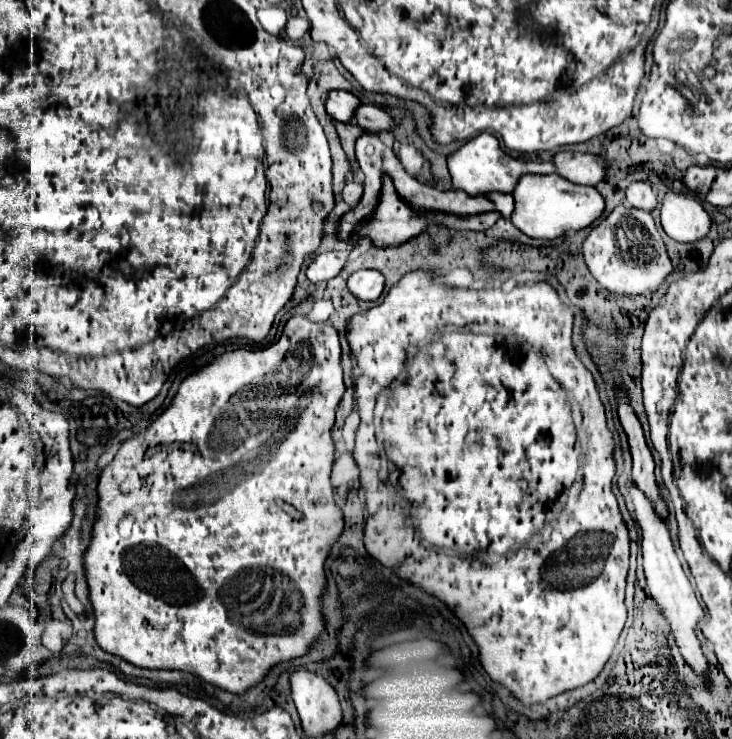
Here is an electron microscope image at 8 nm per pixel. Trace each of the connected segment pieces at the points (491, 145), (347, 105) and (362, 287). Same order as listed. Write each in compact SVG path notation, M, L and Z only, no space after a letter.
M480 133L478 137L466 141L458 151L448 155L448 169L450 169L450 175L454 179L456 189L466 191L468 195L484 195L484 193L492 193L492 191L512 193L514 185L518 183L518 179L522 175L526 175L526 173L550 175L556 171L550 161L536 163L536 161L522 161L522 159L510 157L508 153L504 153L500 149L498 139L490 133Z
M330 91L326 99L328 115L332 115L336 121L342 123L352 121L358 107L360 107L360 99L350 91Z
M362 269L350 275L348 289L362 301L376 301L384 291L384 275L376 269Z

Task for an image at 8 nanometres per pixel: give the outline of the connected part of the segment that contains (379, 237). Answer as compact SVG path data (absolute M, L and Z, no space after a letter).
M388 175L382 177L382 191L376 205L376 211L358 225L358 237L370 237L374 245L386 247L404 243L414 235L428 231L428 221L414 213L412 207L398 195L394 183Z

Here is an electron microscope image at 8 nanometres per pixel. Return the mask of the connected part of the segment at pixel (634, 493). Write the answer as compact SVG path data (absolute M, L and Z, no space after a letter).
M628 481L628 493L632 497L632 505L634 505L634 519L640 527L640 539L642 539L642 557L644 557L644 573L646 573L646 581L648 581L648 589L652 593L652 597L658 601L662 615L668 619L672 633L676 637L676 643L680 647L682 657L686 659L686 663L690 663L690 667L702 675L706 671L706 659L704 653L700 649L698 637L694 633L694 625L698 623L698 619L702 617L702 607L690 587L688 577L682 571L682 565L674 553L672 541L670 541L670 533L666 527L666 521L654 511L652 501L632 483Z

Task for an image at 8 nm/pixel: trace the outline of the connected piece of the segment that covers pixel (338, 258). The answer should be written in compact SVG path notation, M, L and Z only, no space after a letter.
M332 251L332 253L320 253L314 257L314 261L306 269L306 277L312 283L322 283L338 275L338 271L344 267L346 257L342 257L342 251Z

